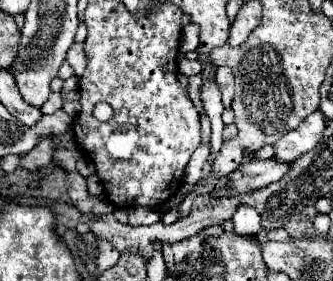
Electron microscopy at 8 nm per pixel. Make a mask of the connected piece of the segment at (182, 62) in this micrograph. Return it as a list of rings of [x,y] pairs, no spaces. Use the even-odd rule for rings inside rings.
[[[181,55],[181,59],[179,59],[179,71],[183,73],[183,75],[197,75],[197,73],[201,73],[201,63],[197,63],[197,59],[195,61],[187,61],[183,55]]]

